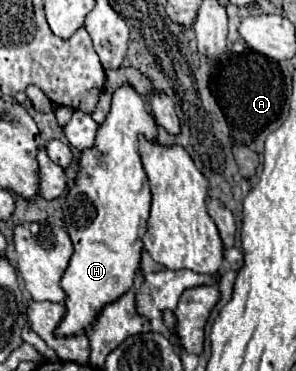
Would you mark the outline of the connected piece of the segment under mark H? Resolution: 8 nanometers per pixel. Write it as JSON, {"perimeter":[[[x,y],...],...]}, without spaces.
{"perimeter":[[[122,86],[112,96],[112,110],[96,134],[94,148],[80,154],[76,184],[62,206],[74,254],[60,282],[68,296],[68,312],[56,330],[58,336],[86,332],[102,304],[114,302],[132,288],[134,274],[140,268],[142,236],[152,198],[138,154],[138,134],[156,140],[156,122],[142,96],[134,88]]]}

